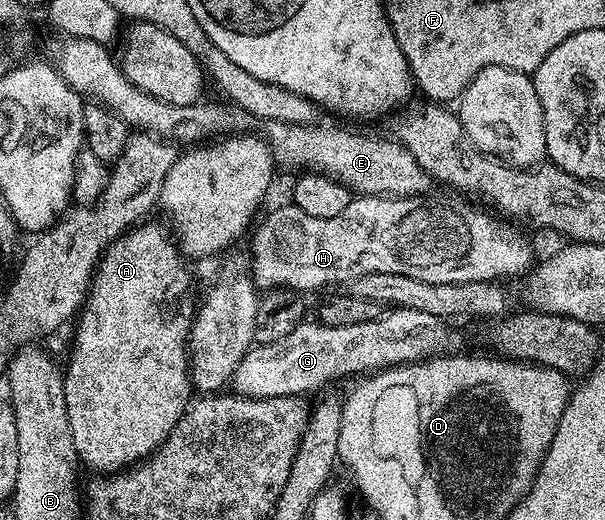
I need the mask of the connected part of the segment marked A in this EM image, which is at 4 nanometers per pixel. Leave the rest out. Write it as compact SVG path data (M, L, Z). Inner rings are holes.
M142 222L125 231L117 240L106 247L102 257L98 260L98 266L94 270L94 278L90 281L90 290L86 294L84 307L77 317L78 329L74 332L74 349L70 352L70 365L64 368L64 402L68 410L68 422L72 430L72 442L78 451L79 461L86 464L98 474L113 474L121 472L153 454L161 444L166 441L168 434L180 422L180 418L192 403L192 385L190 382L190 358L188 355L188 341L190 338L191 317L182 313L182 299L190 288L190 268L187 257L182 255L182 249L178 247L175 237L165 227L158 224Z

